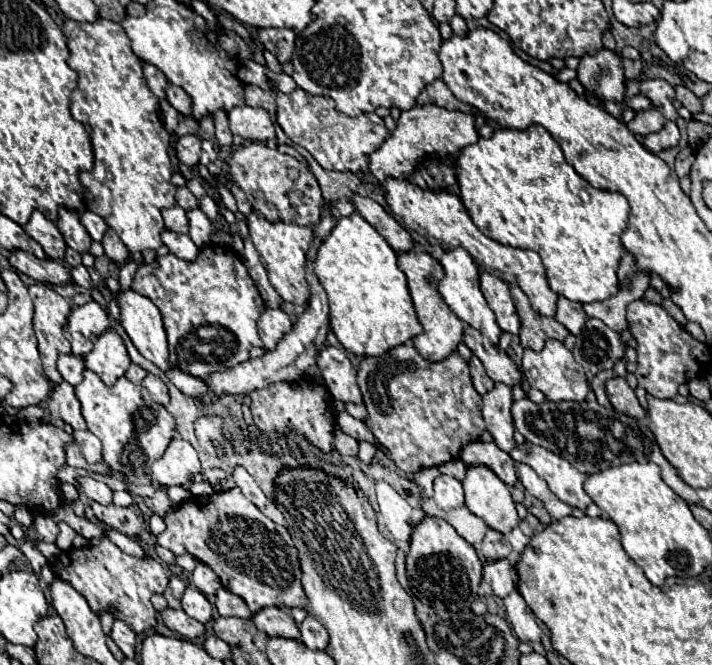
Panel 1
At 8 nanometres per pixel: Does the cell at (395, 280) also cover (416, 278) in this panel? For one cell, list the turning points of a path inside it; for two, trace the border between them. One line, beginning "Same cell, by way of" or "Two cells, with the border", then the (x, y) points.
Two cells, with the border (397, 253), (397, 266), (407, 277), (407, 286), (409, 287), (413, 306), (415, 307), (417, 318), (423, 327), (423, 333), (415, 336), (411, 344)

